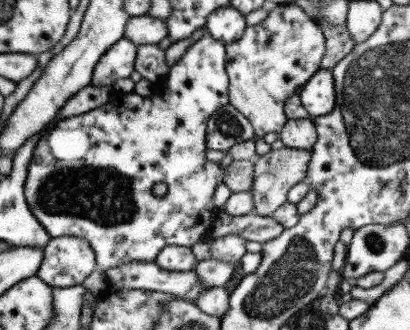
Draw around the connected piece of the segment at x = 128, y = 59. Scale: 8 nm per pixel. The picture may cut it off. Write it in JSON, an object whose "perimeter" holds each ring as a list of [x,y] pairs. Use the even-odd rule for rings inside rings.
{"perimeter":[[[122,38],[104,56],[101,56],[93,71],[90,86],[110,88],[119,79],[130,78],[135,72],[137,44]]]}

